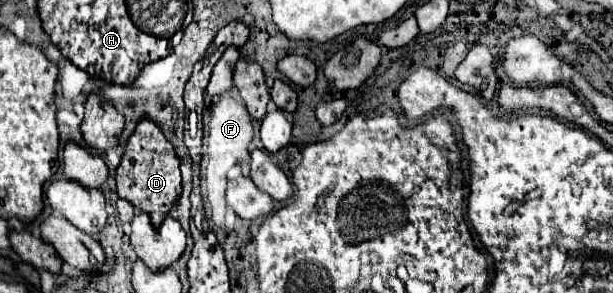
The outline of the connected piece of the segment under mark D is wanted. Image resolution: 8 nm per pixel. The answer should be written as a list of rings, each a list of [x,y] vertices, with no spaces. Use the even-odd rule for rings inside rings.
[[[144,119],[132,133],[122,163],[116,169],[116,191],[120,199],[126,199],[138,211],[148,213],[154,229],[158,229],[166,215],[170,213],[170,209],[178,205],[182,191],[180,161],[174,153],[174,147],[166,141],[164,133],[156,127],[156,123]]]

